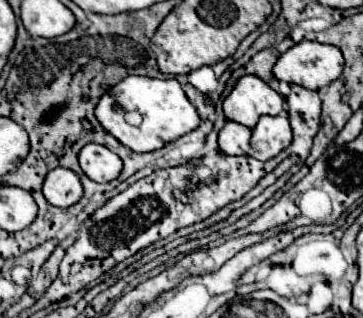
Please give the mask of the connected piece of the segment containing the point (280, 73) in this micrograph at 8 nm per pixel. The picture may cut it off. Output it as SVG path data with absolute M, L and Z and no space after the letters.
M301 41L287 49L275 63L273 75L279 81L305 89L321 89L333 83L343 71L343 55L335 45Z

